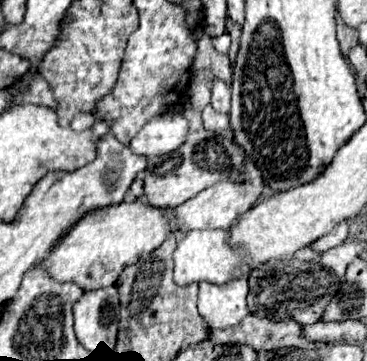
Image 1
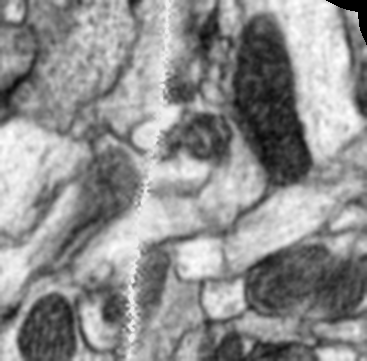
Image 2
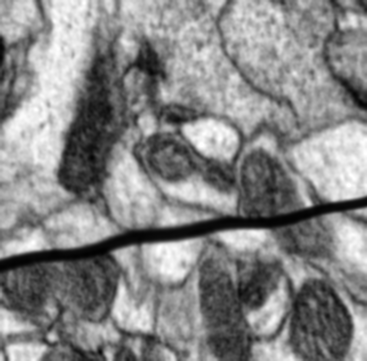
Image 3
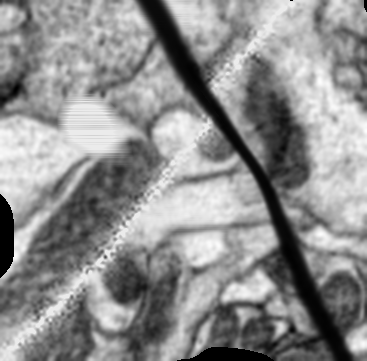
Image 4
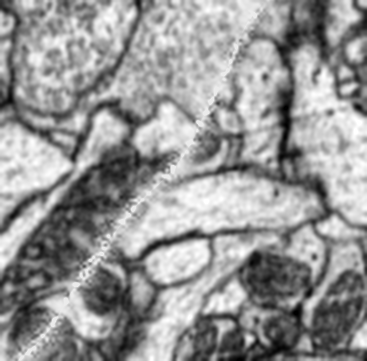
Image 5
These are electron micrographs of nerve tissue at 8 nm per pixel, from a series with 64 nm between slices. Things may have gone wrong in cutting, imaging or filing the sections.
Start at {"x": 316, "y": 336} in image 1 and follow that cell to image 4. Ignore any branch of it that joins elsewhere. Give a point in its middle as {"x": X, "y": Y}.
{"x": 361, "y": 342}

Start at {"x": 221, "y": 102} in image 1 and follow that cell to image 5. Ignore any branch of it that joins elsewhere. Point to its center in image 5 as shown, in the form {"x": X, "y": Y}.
{"x": 227, "y": 120}

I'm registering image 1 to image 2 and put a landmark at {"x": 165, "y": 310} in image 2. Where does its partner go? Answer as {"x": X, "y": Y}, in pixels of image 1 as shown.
{"x": 162, "y": 321}

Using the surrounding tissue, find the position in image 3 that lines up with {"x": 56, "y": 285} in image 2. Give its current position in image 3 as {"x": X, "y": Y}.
{"x": 309, "y": 269}

